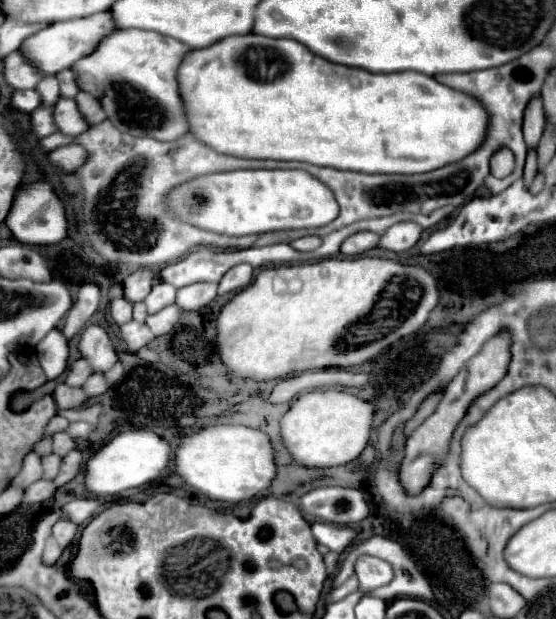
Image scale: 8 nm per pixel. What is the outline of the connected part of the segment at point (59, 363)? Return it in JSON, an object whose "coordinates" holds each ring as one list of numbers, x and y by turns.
{"coordinates":[[53,329,35,349,37,349,39,363,41,363,49,381,59,379,67,371,69,341,59,329]]}

